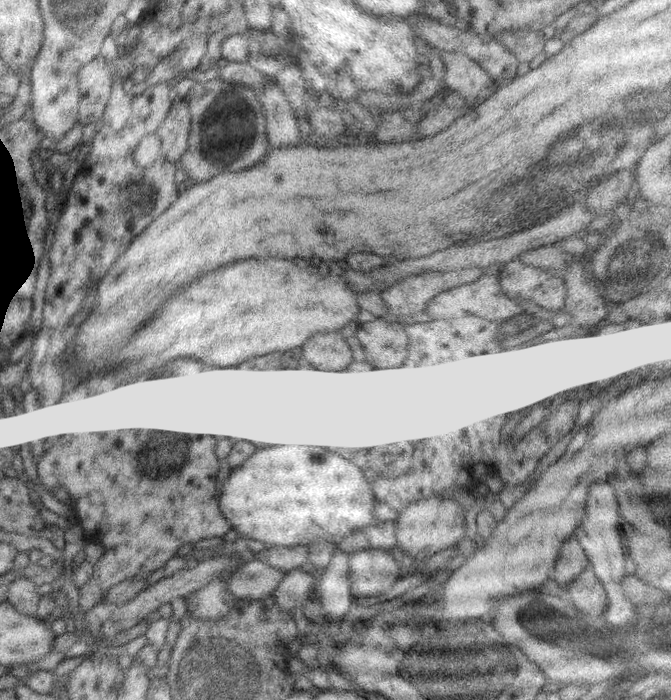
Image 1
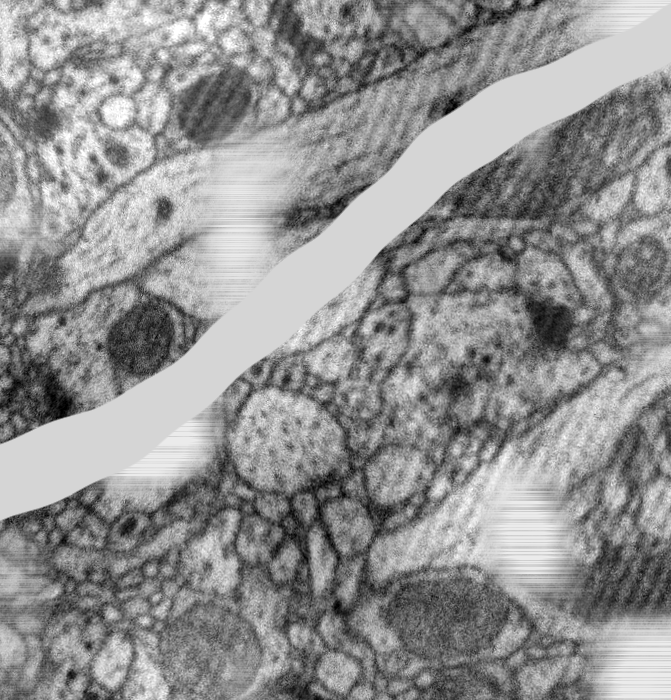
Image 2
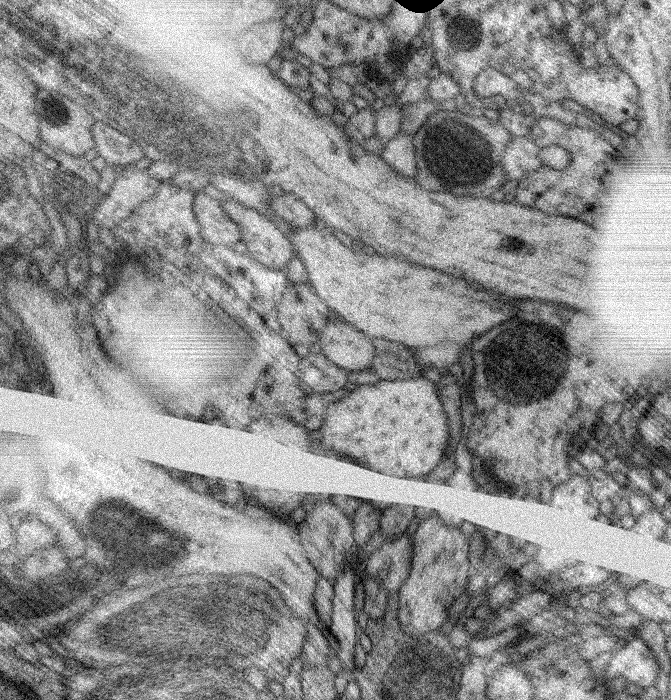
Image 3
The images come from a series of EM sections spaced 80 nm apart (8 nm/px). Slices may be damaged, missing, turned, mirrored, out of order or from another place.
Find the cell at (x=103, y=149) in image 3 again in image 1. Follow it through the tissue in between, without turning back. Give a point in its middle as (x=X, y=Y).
(x=607, y=195)

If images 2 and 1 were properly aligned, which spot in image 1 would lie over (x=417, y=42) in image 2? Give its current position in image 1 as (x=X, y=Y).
(x=460, y=104)

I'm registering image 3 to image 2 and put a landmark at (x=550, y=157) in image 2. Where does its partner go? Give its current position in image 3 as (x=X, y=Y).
(x=183, y=112)

